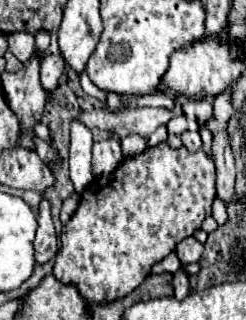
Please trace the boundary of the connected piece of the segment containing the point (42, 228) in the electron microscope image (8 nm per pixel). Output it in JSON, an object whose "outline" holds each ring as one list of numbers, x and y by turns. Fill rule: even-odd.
{"outline":[[44,198,38,208,38,232,34,240,36,248,36,262,48,262,58,252,58,238,54,232,52,216,50,216,50,202]]}

